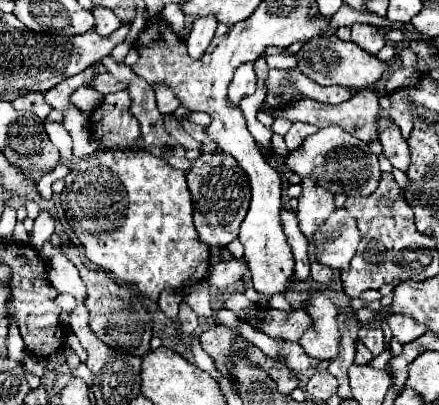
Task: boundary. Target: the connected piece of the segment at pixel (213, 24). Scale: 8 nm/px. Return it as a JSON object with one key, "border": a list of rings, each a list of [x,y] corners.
{"border":[[[197,17],[193,21],[193,29],[187,39],[187,49],[193,59],[199,59],[205,53],[211,39],[215,37],[217,25],[219,25],[219,21],[215,21],[215,17]]]}

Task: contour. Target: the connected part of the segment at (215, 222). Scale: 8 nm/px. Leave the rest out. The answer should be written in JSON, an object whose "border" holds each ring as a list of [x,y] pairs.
{"border":[[[223,151],[203,153],[193,161],[191,171],[187,173],[187,185],[193,197],[193,219],[199,233],[199,241],[209,247],[227,245],[239,235],[239,225],[249,209],[251,187],[247,185],[247,175],[237,165],[235,157]]]}

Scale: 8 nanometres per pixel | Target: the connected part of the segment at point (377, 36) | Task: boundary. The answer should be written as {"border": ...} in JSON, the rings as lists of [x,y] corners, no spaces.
{"border":[[[365,23],[351,25],[351,41],[357,43],[361,49],[367,49],[369,53],[379,53],[379,49],[385,45],[383,33],[377,27]]]}

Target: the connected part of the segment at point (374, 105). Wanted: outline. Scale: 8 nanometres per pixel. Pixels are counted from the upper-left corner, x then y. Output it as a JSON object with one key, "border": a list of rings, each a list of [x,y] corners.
{"border":[[[361,89],[359,93],[355,93],[349,101],[345,101],[341,105],[325,105],[325,103],[319,103],[319,101],[313,101],[313,99],[303,99],[303,101],[297,101],[293,105],[287,105],[283,109],[277,109],[277,111],[271,111],[265,103],[261,105],[261,109],[265,113],[273,115],[273,117],[285,117],[285,119],[291,119],[291,121],[311,123],[311,125],[315,125],[319,129],[329,127],[329,125],[339,125],[339,127],[347,129],[349,133],[353,133],[357,139],[365,141],[365,143],[371,143],[371,141],[379,139],[377,119],[379,119],[381,107],[379,107],[379,95],[373,89]]]}

